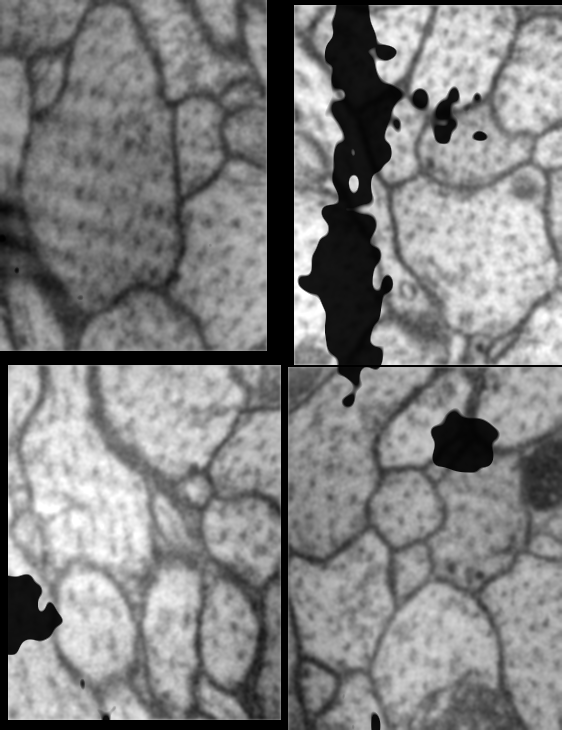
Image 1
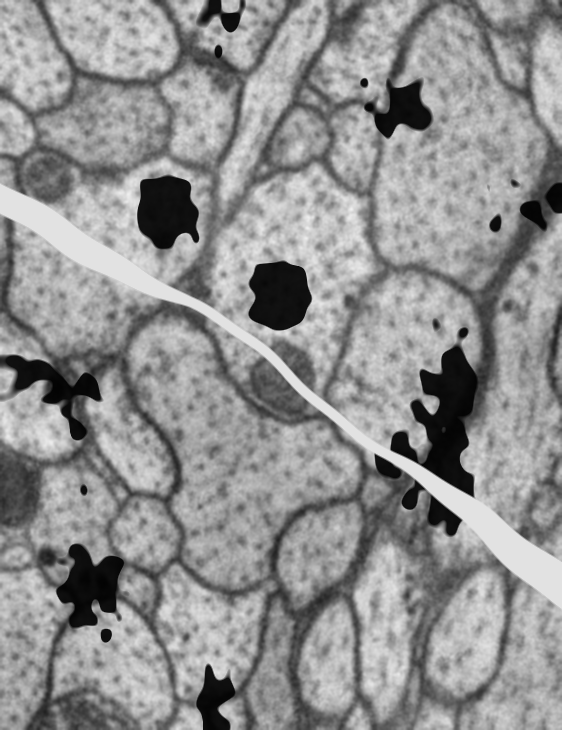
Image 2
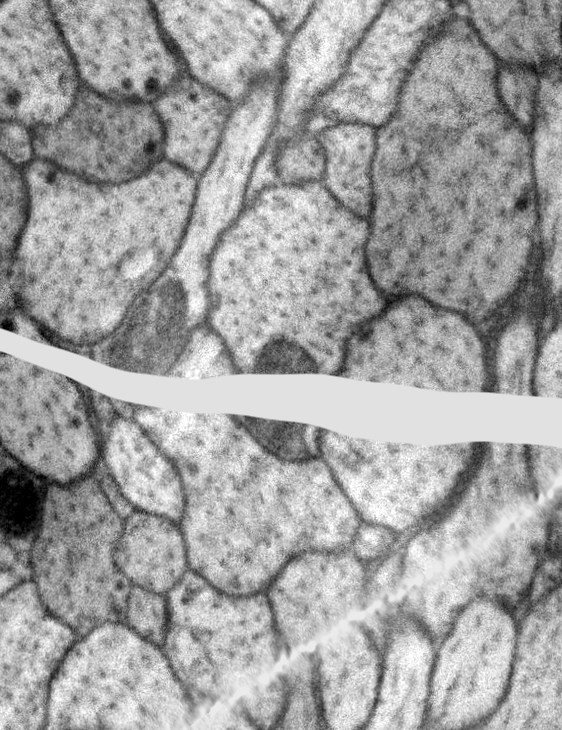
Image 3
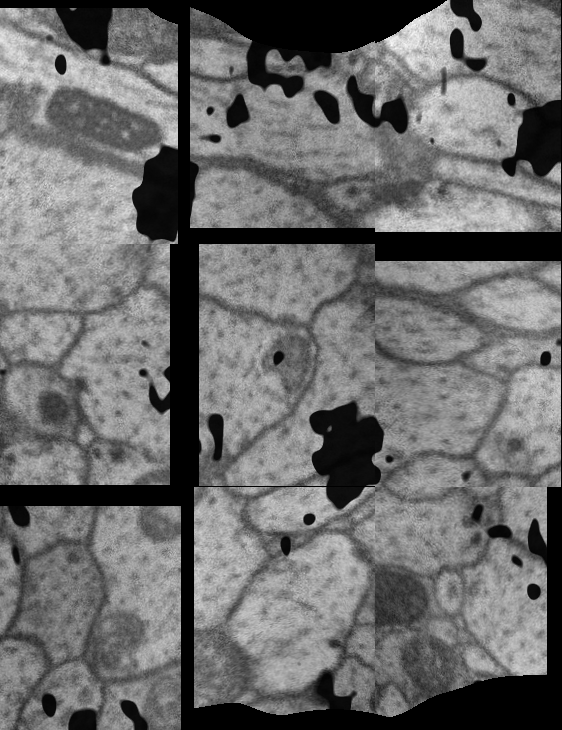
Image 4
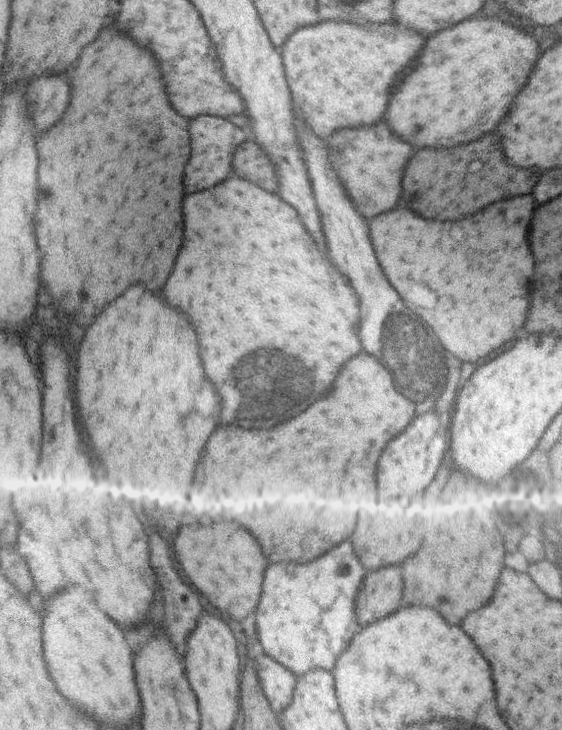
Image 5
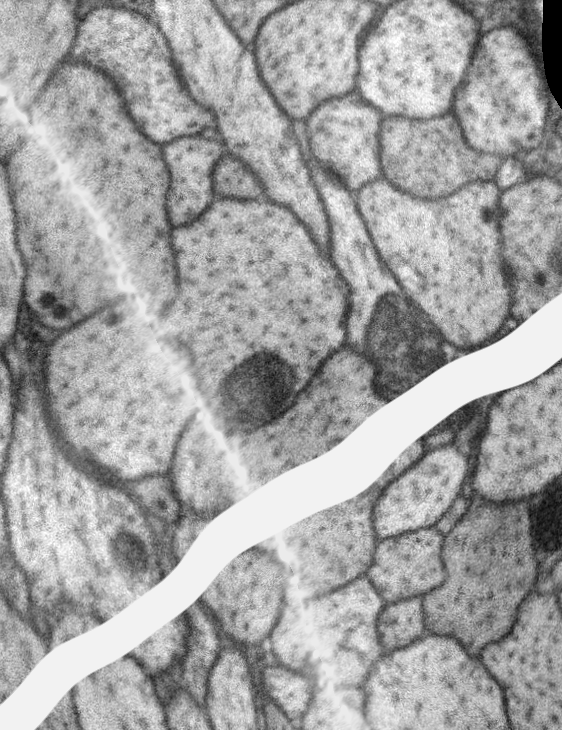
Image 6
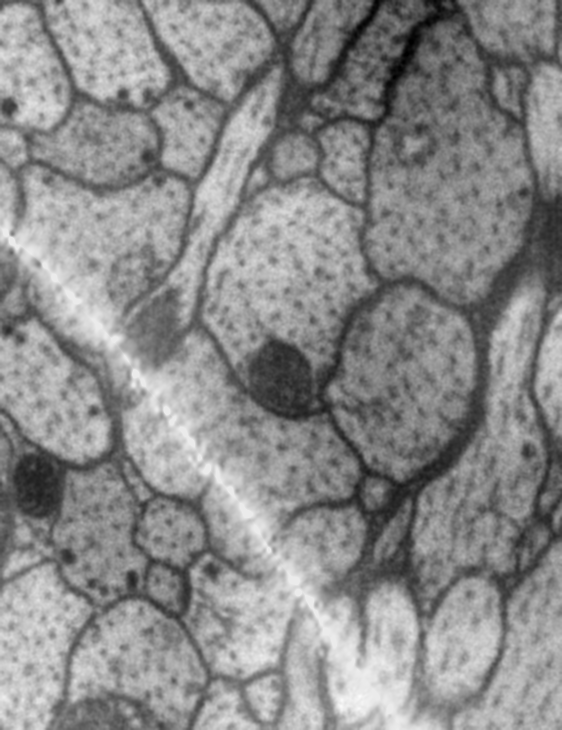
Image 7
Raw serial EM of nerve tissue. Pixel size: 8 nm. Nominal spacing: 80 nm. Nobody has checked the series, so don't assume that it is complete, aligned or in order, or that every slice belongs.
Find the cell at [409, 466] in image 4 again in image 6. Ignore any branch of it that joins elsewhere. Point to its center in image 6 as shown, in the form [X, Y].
[404, 566]

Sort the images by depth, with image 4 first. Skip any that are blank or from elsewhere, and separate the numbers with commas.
4, 2, 1, 7, 3, 5, 6

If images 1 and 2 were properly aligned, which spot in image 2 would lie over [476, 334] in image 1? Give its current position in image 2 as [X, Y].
[94, 357]

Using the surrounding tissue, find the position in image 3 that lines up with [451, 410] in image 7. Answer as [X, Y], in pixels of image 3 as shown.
[445, 453]

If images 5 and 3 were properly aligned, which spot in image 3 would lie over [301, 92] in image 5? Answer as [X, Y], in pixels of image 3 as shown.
[264, 76]

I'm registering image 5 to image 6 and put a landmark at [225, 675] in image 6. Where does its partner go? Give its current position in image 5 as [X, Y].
[209, 652]

